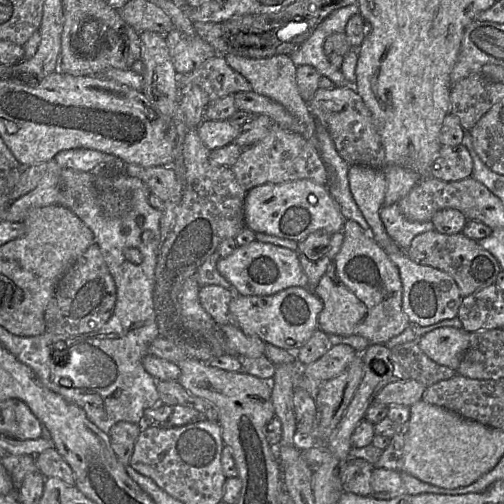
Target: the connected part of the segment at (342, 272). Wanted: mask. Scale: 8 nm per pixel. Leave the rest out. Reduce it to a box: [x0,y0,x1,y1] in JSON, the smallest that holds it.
[312,219,410,344]

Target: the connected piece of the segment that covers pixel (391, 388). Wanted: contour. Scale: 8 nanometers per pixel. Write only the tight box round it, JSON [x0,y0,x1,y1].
[374,379,427,407]

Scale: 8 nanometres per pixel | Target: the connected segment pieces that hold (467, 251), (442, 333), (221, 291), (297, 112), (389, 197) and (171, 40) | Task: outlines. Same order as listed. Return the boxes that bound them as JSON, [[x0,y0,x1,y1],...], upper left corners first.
[[407,230,502,298],[417,326,469,370],[198,285,238,326],[225,54,317,146],[383,165,422,207],[166,29,216,76]]

